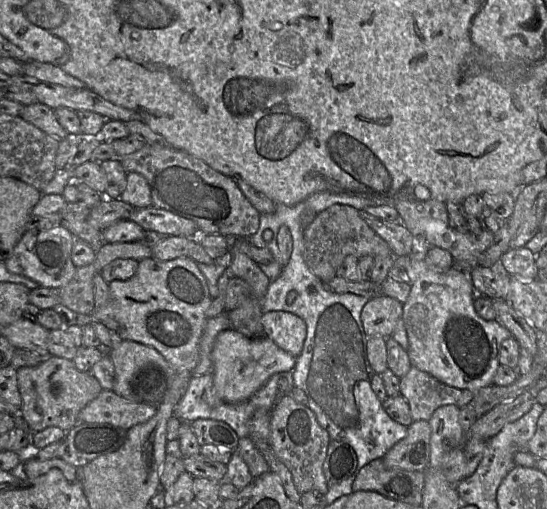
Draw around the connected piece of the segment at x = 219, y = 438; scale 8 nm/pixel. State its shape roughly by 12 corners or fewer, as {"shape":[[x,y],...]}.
{"shape":[[196,419],[189,425],[200,446],[236,450],[239,438],[227,423]]}

